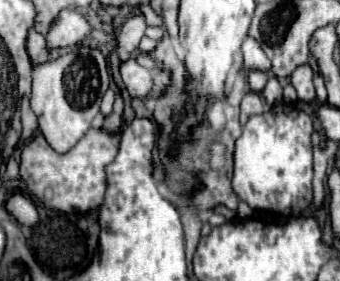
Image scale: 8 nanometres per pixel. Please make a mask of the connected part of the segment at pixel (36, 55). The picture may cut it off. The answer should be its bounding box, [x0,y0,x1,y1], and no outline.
[26,29,48,65]

